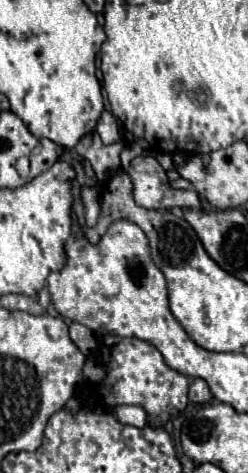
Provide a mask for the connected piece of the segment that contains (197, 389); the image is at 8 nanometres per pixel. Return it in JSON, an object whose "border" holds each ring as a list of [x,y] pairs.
{"border":[[[194,380],[190,386],[190,400],[196,404],[208,404],[212,400],[212,392],[204,380]]]}

